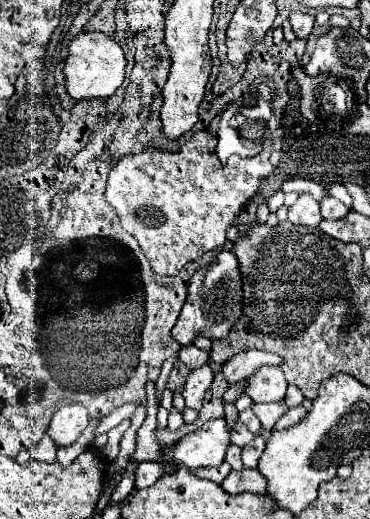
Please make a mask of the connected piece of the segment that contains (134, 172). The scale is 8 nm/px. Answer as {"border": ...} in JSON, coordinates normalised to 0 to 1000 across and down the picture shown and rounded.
{"border":[[[549,249],[473,295],[419,283],[343,295],[295,333],[284,383],[316,407],[327,437],[370,461],[424,530],[478,530],[505,507],[597,476],[630,418],[689,380],[700,349],[738,329],[727,283],[695,303],[630,306],[614,318],[592,310],[581,283],[586,256]]]}

